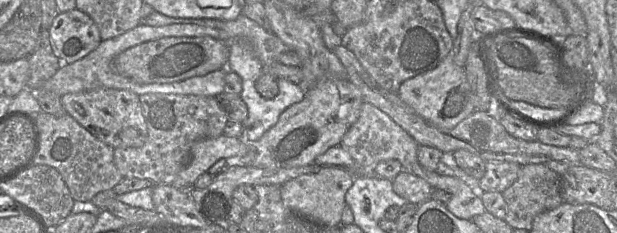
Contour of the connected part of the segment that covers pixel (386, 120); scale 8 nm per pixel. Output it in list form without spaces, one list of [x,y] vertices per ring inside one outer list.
[[[371,103],[362,104],[357,121],[343,136],[340,145],[354,159],[358,176],[375,177],[375,165],[391,159],[398,160],[404,170],[411,172],[412,164],[418,161],[418,143],[386,113]]]

